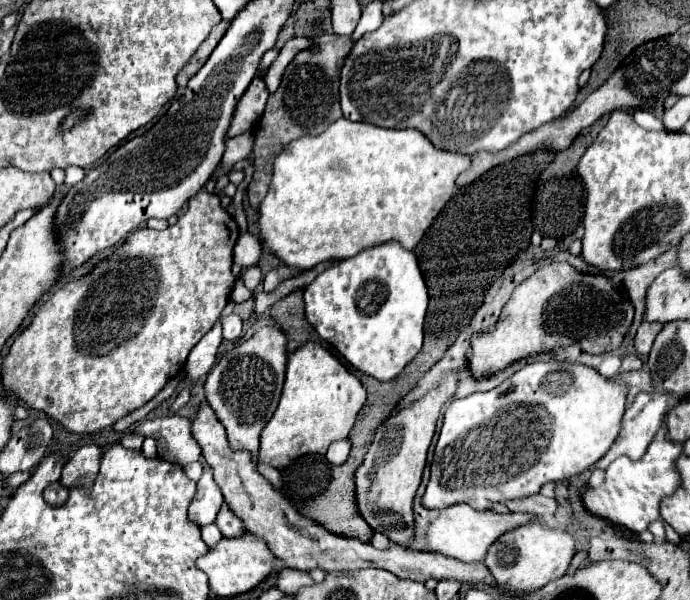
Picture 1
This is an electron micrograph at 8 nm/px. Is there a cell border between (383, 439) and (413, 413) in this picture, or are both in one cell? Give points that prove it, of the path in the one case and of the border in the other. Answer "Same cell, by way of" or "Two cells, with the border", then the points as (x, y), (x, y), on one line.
Same cell, by way of (394, 421)

